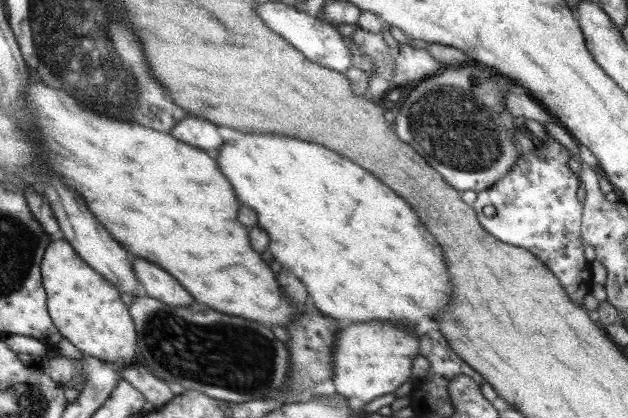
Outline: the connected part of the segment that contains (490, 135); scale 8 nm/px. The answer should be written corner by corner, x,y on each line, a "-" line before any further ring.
474,65
460,69
444,69
440,75
422,81
414,87
414,91
408,93
404,105
398,109
398,115
394,119
394,133
398,133
398,139
408,145
412,141
412,149
443,177
443,182
451,189
458,193
483,193
514,165
520,155
513,133
514,130
521,130
521,126
508,114
508,109
503,104
504,91
510,84
506,79
501,81
501,77
498,77
498,81
490,79
482,69

